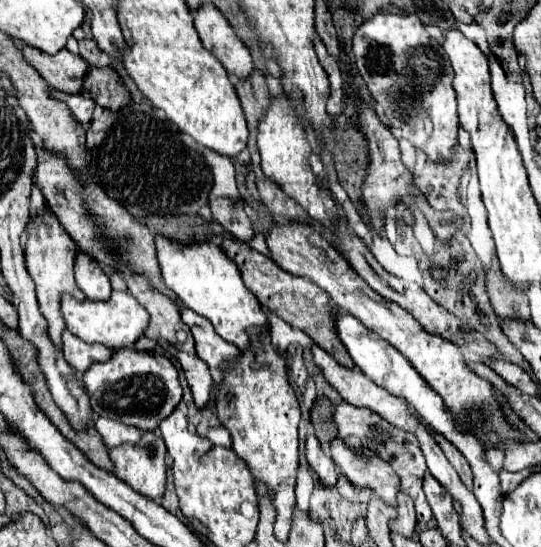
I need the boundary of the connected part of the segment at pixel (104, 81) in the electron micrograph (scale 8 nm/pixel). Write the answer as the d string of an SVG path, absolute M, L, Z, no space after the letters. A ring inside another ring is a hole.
M113 67L103 69L91 69L85 79L85 89L93 93L93 99L97 105L109 111L119 111L125 105L131 103L131 95L125 89L121 77ZM109 99L109 101L107 101Z

